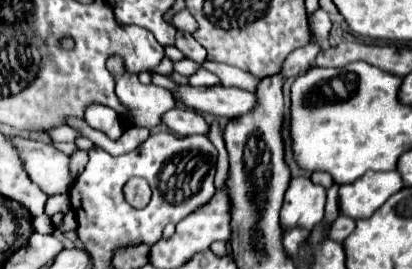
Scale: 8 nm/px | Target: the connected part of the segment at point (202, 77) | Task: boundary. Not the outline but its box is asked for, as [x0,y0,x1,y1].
[189,70,219,86]

